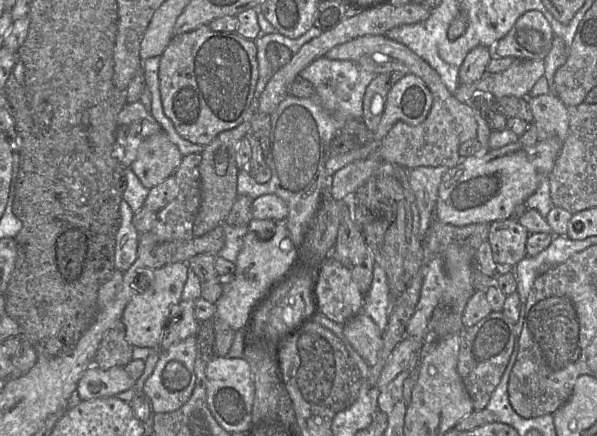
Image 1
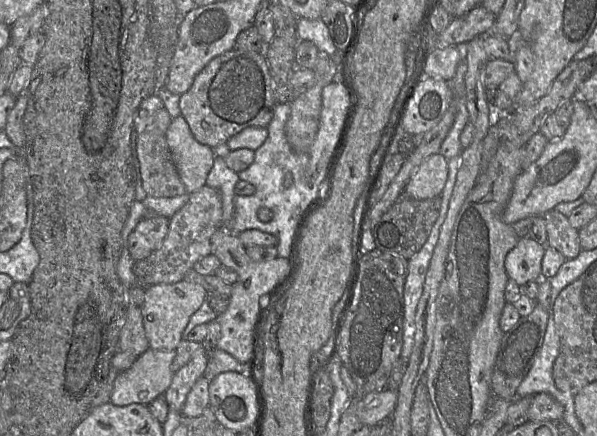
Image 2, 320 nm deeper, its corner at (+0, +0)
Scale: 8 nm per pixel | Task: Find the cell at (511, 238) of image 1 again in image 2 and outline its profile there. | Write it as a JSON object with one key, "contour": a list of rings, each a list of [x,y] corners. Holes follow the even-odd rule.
{"contour":[[[529,237],[519,239],[505,259],[505,269],[510,279],[519,286],[537,280],[542,274],[542,260],[546,246]]]}

